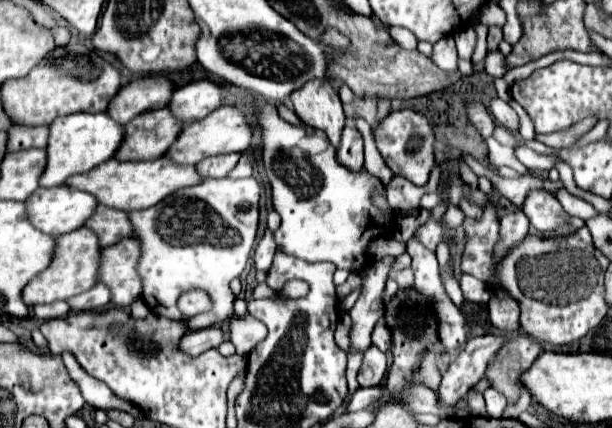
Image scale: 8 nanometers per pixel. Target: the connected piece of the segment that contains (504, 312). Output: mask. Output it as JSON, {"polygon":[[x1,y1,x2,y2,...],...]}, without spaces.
{"polygon":[[495,289,489,299,489,319,499,331,519,331,519,305,507,297,507,293]]}

